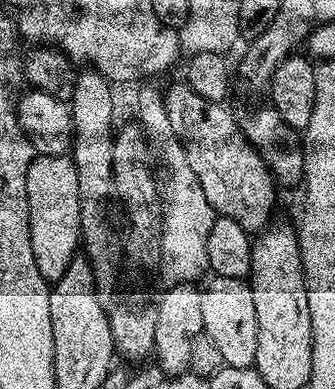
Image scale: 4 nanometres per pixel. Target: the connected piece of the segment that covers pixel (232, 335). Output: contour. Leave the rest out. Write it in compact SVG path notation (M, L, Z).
M216 276L202 288L202 322L204 335L218 346L225 365L250 368L255 365L258 350L258 318L254 314L254 294L247 279L235 280Z

